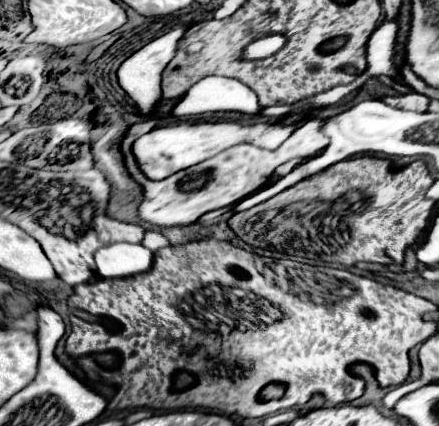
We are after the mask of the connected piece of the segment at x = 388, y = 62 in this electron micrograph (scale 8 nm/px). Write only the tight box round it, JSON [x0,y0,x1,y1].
[361,19,397,79]

